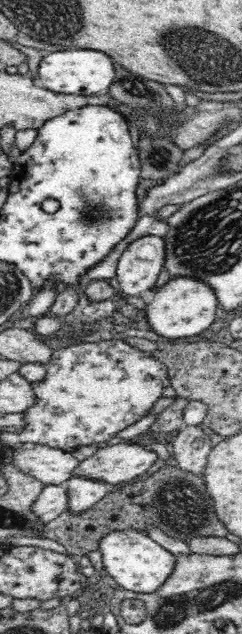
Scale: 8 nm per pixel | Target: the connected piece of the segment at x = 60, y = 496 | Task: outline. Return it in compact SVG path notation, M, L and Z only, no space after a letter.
M66 483L58 485L45 485L38 498L32 502L32 513L38 517L38 521L46 524L60 516L68 508L68 495L66 495Z

